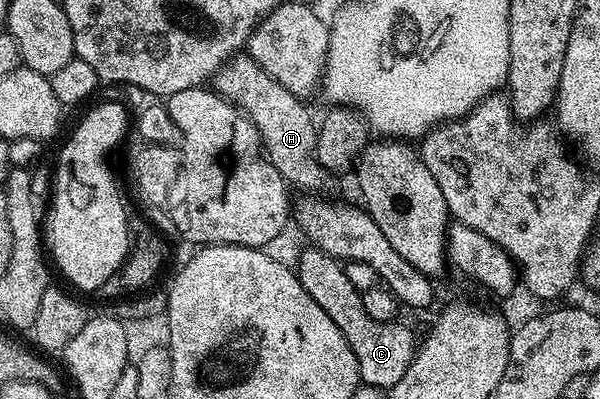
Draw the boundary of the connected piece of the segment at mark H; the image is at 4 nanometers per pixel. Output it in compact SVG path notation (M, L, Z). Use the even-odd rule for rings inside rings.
M241 52L220 69L211 79L211 89L231 102L253 122L264 143L264 152L283 176L289 187L302 192L320 192L330 178L329 171L320 167L316 158L317 119L307 110L305 103L294 96L294 92L282 88L266 68L262 68L247 52Z

